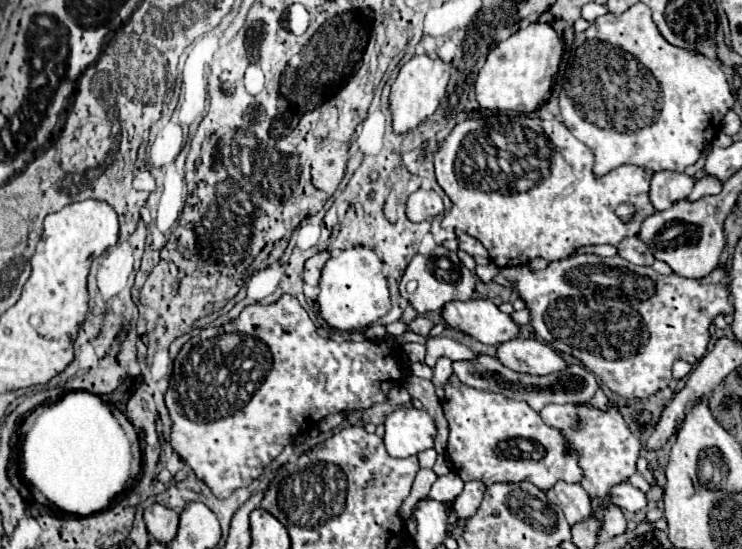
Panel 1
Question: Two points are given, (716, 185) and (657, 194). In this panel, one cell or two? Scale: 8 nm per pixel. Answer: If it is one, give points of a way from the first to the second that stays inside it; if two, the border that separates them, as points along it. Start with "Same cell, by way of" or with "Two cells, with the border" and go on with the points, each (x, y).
Two cells, with the border (689, 197), (694, 189), (694, 184), (700, 178), (707, 175)

